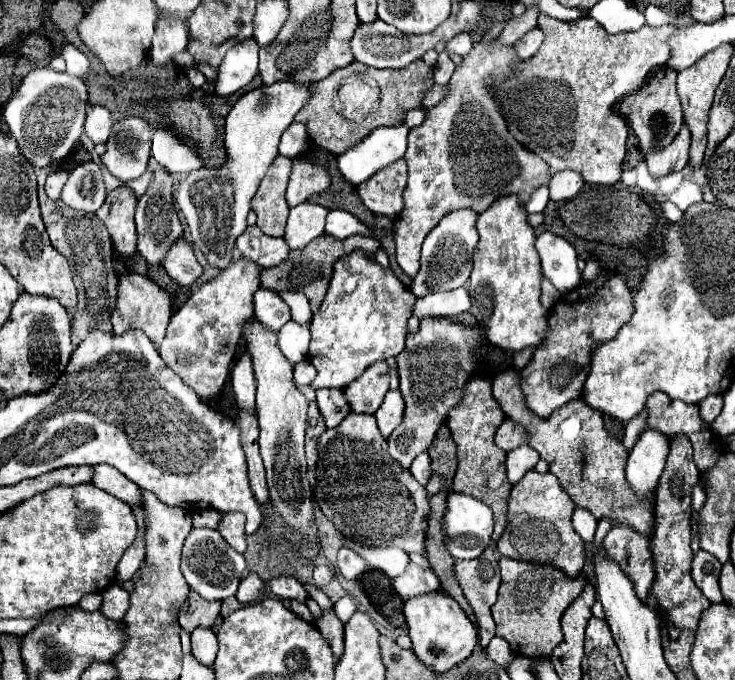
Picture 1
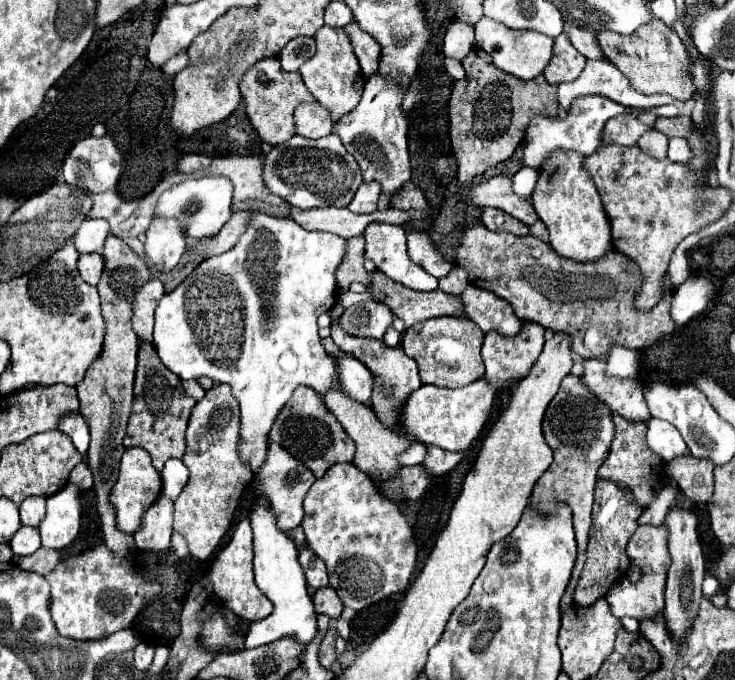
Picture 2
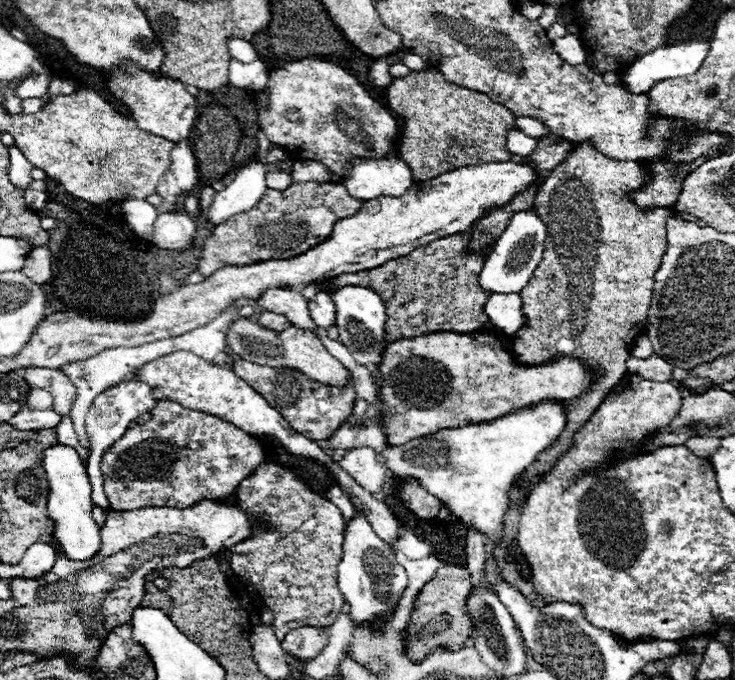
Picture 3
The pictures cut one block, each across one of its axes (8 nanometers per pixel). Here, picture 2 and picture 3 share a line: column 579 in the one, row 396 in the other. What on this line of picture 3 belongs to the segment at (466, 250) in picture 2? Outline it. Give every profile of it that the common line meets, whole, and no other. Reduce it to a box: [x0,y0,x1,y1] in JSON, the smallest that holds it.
[232,360,356,442]

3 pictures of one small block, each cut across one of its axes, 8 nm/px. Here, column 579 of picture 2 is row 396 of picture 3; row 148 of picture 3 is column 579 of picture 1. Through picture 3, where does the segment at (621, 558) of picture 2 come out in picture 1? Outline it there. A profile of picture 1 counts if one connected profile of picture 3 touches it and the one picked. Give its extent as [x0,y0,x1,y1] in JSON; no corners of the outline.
[492,556,586,658]

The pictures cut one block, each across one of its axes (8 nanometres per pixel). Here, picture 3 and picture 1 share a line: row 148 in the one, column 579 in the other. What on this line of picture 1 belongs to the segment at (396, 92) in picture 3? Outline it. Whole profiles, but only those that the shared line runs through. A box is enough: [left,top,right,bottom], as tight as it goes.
[494,370,654,534]

